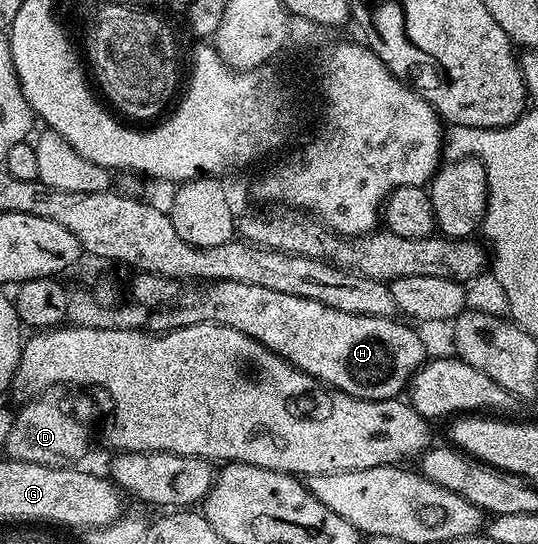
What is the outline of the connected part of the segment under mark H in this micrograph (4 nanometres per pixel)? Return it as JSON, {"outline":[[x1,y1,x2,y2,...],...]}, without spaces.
{"outline":[[219,280,206,288,209,289,202,294,201,301,190,308,154,311,148,327,160,334,202,322,231,326,303,374,356,400,400,397,408,389,409,379,427,359,420,334,400,324,405,322,397,318,343,314,343,310,323,306,323,302,279,294,279,290,267,290,264,286,247,286,247,282]]}

